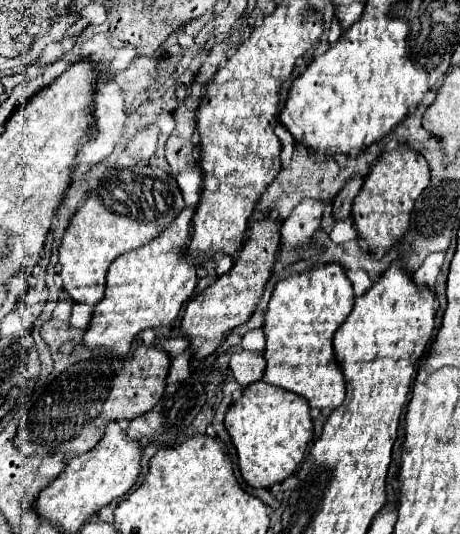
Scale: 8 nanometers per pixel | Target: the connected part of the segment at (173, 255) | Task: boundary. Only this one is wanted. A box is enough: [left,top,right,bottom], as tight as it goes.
[83,207,199,357]

